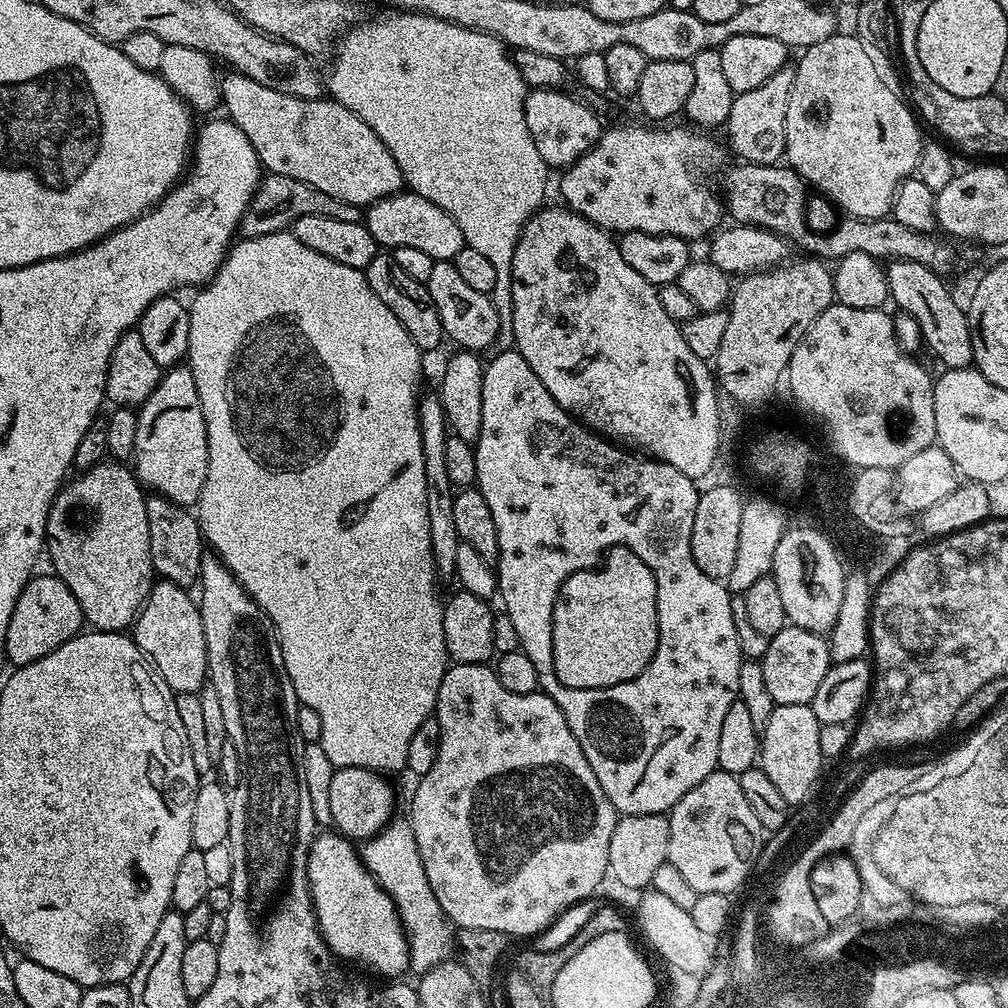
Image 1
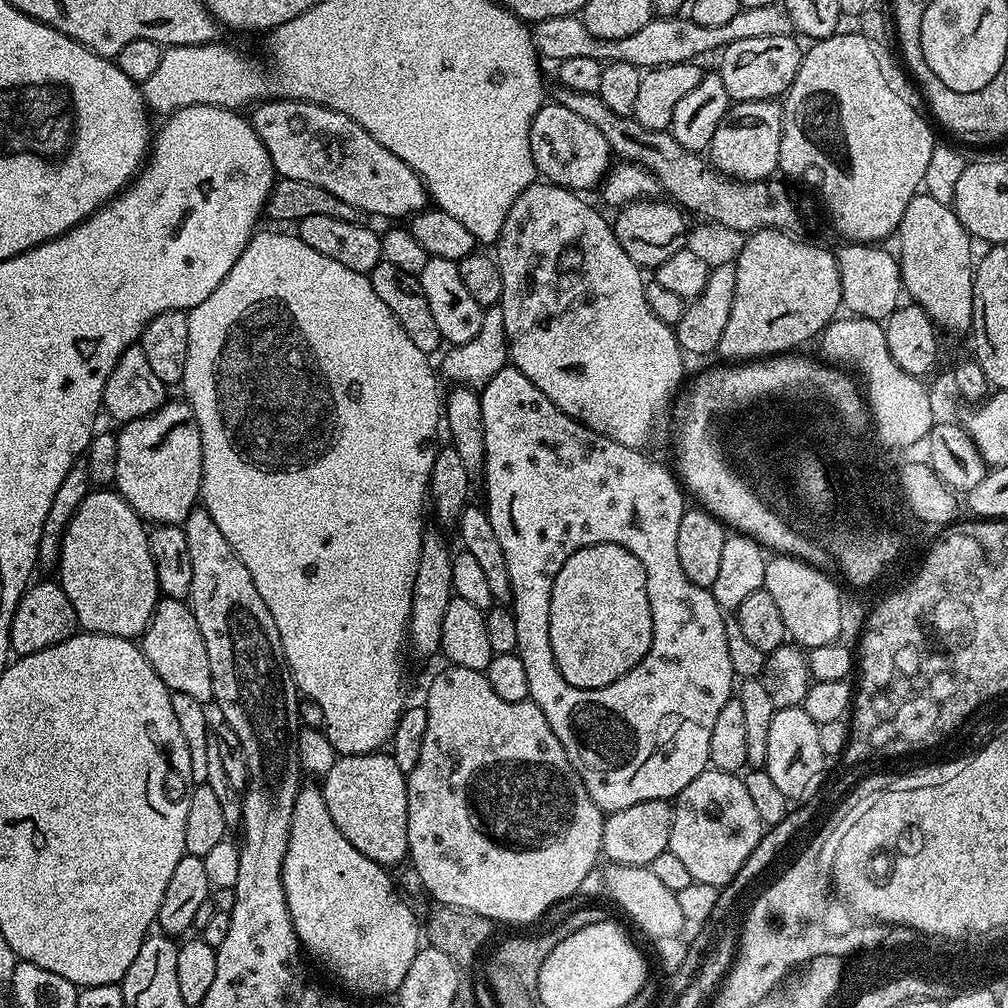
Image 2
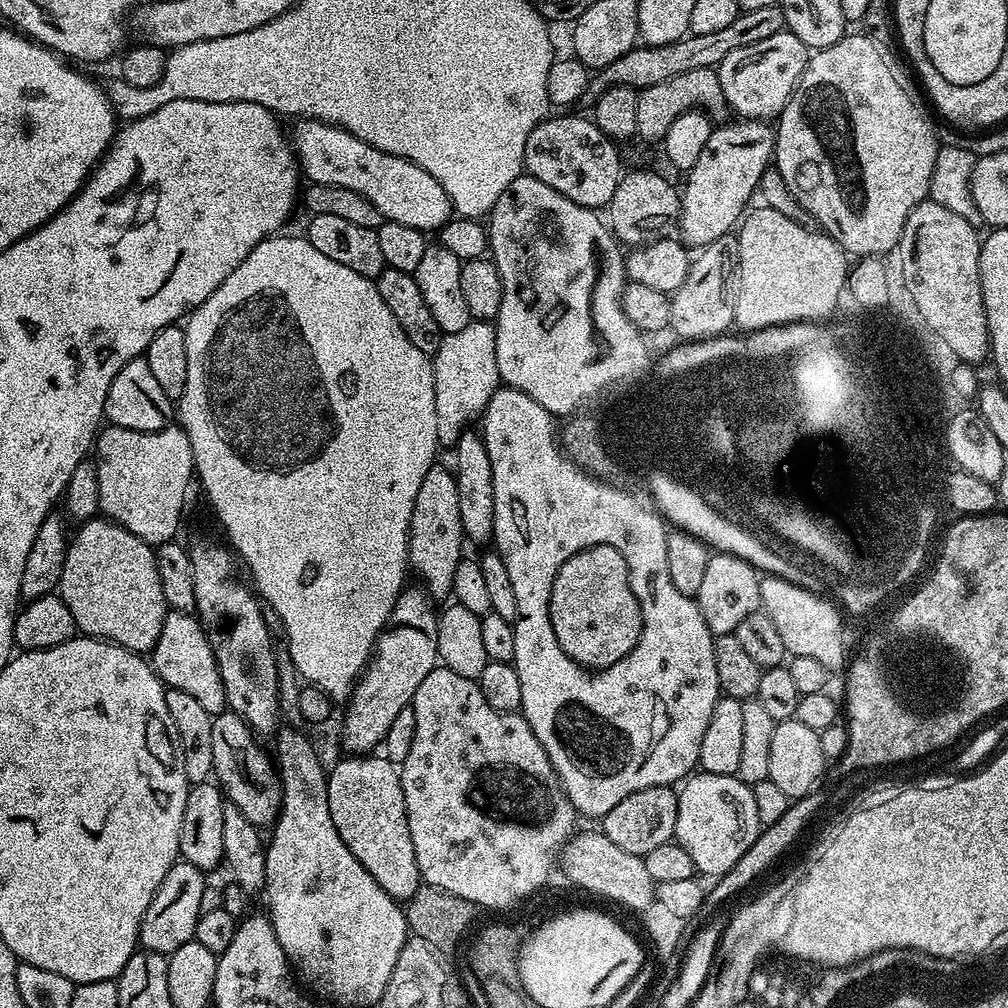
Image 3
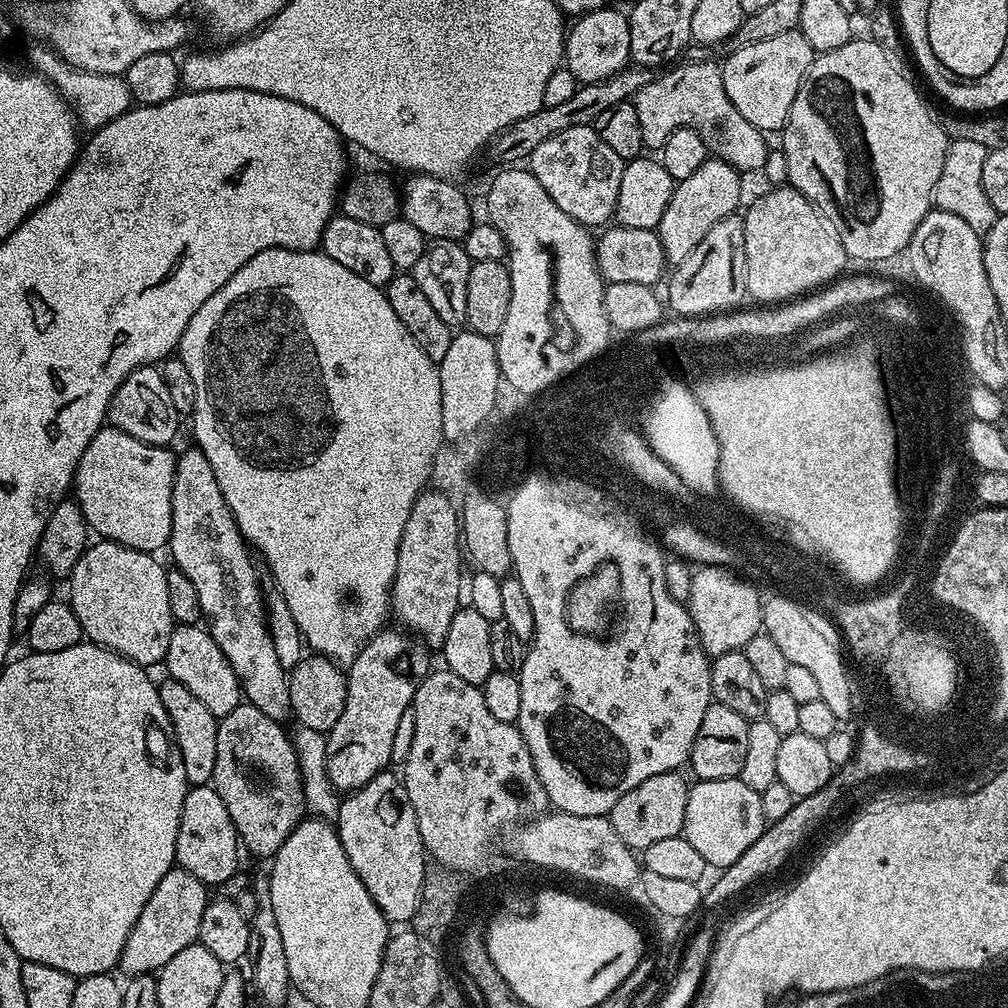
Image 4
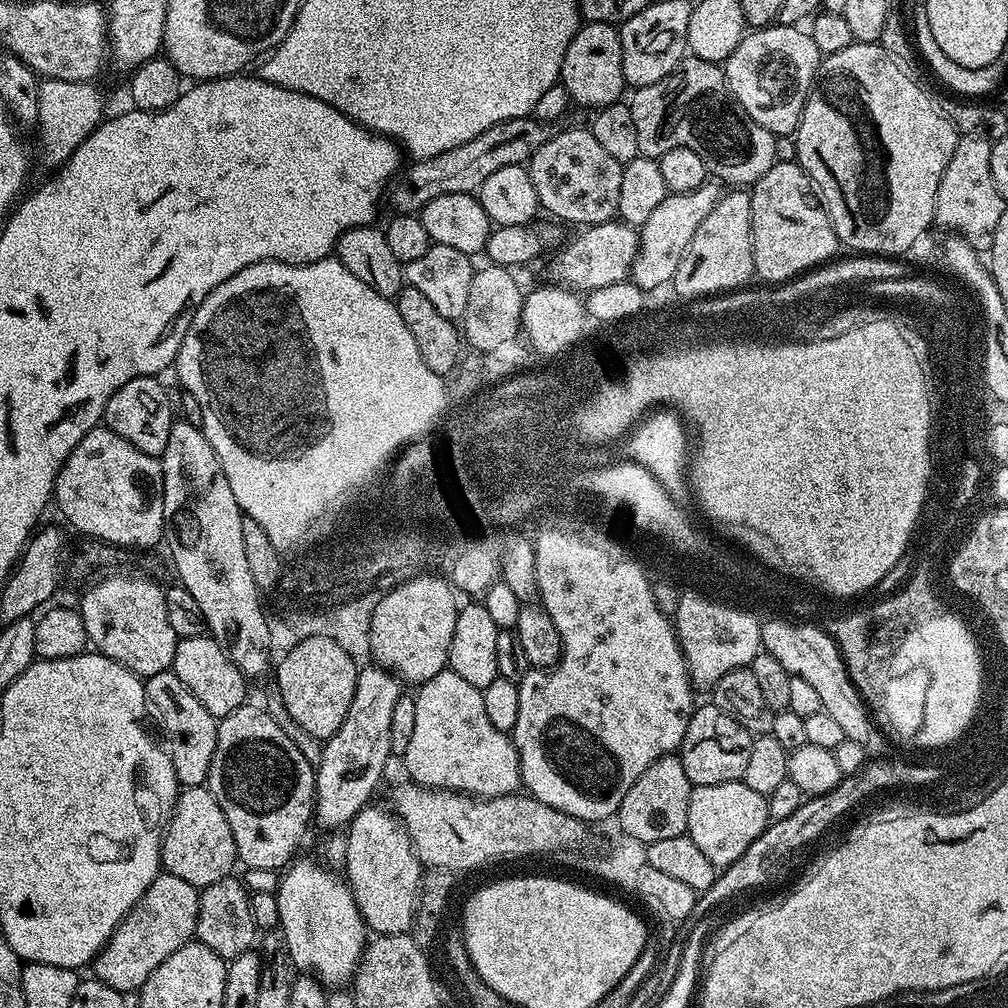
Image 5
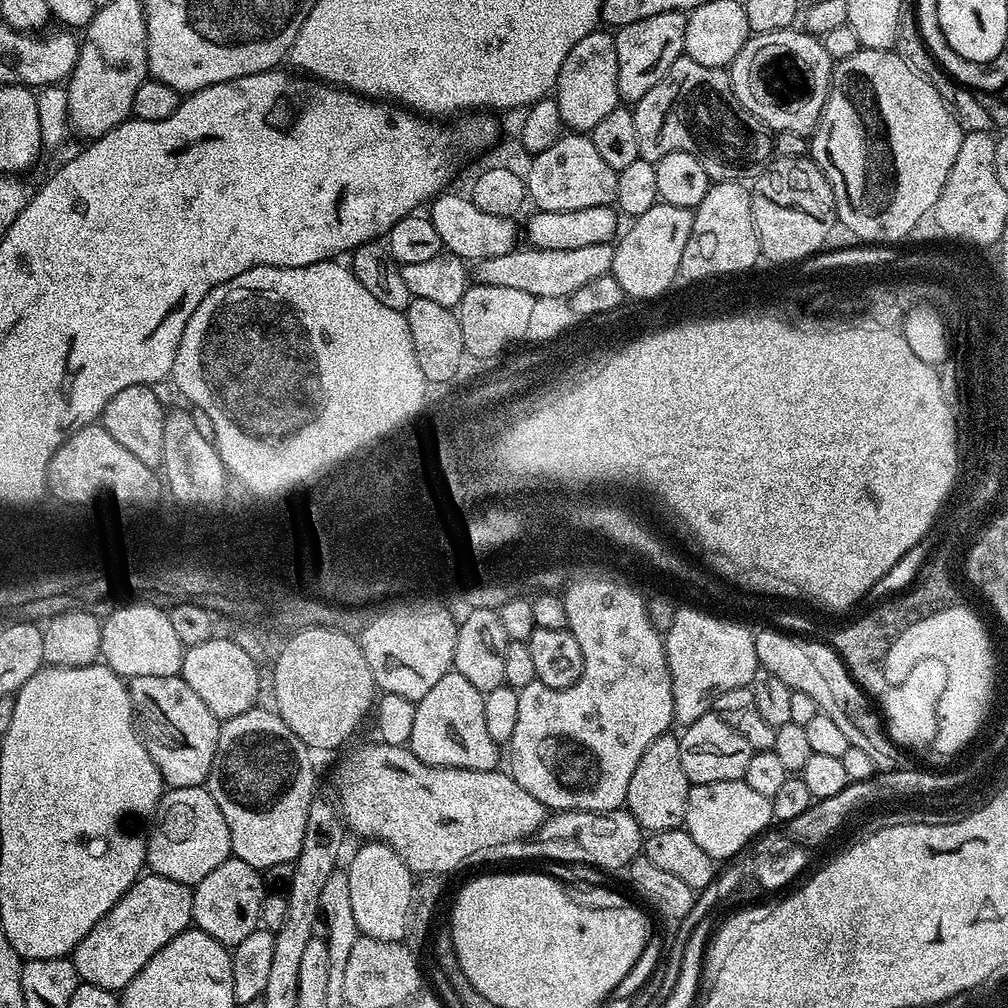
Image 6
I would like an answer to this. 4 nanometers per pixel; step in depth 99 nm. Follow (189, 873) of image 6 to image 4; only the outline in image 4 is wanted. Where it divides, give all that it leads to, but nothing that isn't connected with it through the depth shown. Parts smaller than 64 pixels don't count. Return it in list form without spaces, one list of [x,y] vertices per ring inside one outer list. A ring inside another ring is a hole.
[[[208,784],[189,787],[178,826],[176,864],[194,874],[194,878],[198,878],[205,886],[221,886],[241,867],[240,854],[236,848],[236,827],[230,818],[230,810],[226,810],[226,802],[222,802],[215,787]]]

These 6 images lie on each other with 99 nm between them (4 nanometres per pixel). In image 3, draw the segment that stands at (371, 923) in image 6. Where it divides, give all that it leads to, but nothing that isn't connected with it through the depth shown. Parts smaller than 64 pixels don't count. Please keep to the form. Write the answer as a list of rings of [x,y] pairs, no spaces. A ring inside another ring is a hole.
[[[352,754],[349,760],[340,760],[331,765],[328,772],[328,801],[330,818],[334,818],[334,827],[346,842],[350,854],[370,870],[370,878],[390,894],[397,902],[411,900],[413,894],[422,887],[418,858],[414,858],[414,842],[410,838],[410,822],[406,818],[406,802],[400,785],[400,773],[397,765],[389,762],[383,754]]]

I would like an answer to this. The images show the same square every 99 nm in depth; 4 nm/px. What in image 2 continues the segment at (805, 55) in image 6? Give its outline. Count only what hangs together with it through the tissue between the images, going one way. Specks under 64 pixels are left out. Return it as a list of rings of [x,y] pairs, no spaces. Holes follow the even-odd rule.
[[[789,34],[770,38],[742,38],[742,42],[726,45],[718,56],[718,71],[729,101],[776,100],[783,97],[800,69],[802,47],[799,42],[795,35]]]

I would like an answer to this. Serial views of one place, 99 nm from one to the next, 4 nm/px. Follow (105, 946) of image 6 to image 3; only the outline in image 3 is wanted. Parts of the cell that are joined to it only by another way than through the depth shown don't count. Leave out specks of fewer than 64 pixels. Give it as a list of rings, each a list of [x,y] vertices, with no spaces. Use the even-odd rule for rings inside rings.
[[[177,862],[162,878],[162,886],[154,894],[146,914],[142,918],[140,938],[138,941],[141,949],[150,952],[163,952],[171,954],[186,942],[194,939],[196,934],[196,920],[202,912],[204,901],[205,873],[187,862]]]

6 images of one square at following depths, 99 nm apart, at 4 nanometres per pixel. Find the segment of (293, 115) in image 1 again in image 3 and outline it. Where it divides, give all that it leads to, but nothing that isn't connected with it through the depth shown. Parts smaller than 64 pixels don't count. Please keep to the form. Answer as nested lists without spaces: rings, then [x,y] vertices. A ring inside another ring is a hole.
[[[297,119],[290,128],[290,143],[297,165],[305,177],[314,184],[342,186],[362,194],[380,211],[384,220],[402,222],[402,226],[414,226],[425,234],[435,233],[453,219],[452,203],[438,186],[438,178],[430,178],[422,166],[406,158],[398,158],[362,142],[346,129],[321,120]]]

